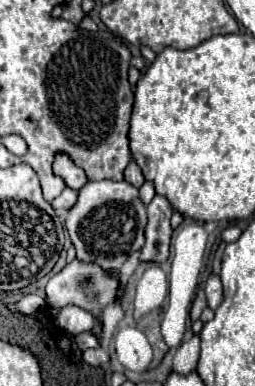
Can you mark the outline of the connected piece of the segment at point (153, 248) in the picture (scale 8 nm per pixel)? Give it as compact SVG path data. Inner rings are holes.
M155 196L147 206L149 222L145 226L145 246L141 248L143 262L165 262L169 258L169 244L171 244L171 220L173 208L169 206L167 198Z

